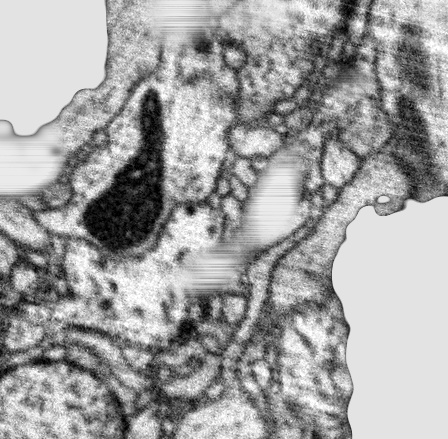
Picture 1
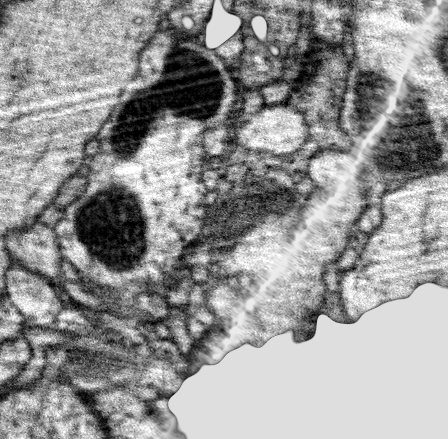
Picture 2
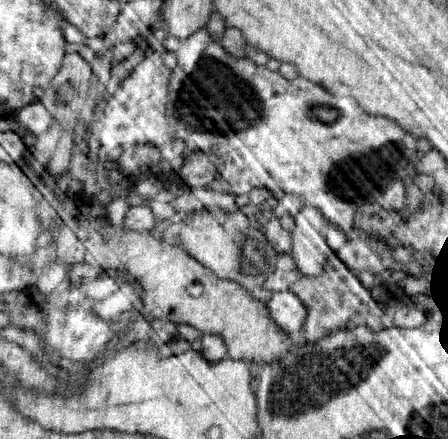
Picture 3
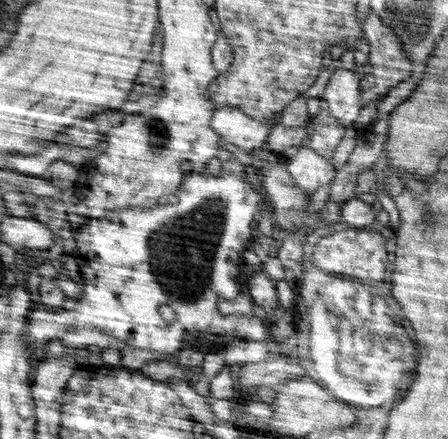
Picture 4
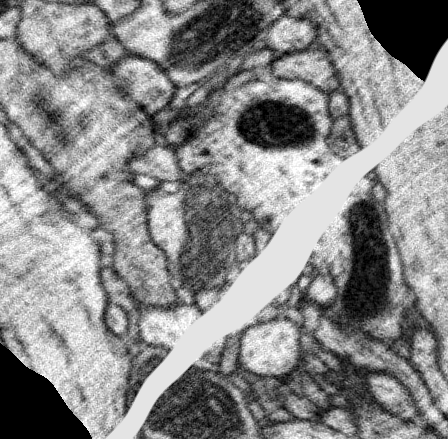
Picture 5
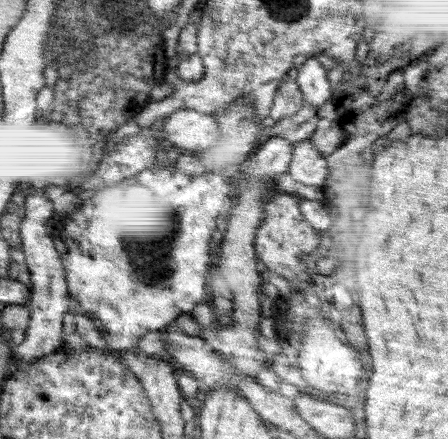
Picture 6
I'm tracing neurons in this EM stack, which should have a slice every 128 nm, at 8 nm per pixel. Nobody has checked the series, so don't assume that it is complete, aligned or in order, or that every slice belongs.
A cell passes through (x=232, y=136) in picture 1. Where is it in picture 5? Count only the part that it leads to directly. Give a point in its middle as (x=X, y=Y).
(x=268, y=349)

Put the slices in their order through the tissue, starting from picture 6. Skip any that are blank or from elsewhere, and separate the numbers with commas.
6, 4, 1, 3, 2, 5

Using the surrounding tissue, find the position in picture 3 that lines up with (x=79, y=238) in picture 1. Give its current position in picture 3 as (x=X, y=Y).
(x=187, y=58)

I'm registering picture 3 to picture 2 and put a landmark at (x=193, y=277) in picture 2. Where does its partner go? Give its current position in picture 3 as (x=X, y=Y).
(x=162, y=184)

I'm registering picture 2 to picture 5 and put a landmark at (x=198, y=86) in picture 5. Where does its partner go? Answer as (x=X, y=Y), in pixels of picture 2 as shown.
(x=139, y=331)

